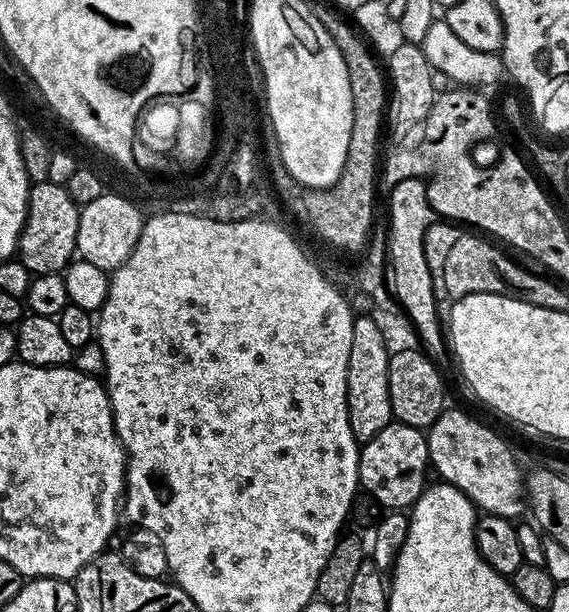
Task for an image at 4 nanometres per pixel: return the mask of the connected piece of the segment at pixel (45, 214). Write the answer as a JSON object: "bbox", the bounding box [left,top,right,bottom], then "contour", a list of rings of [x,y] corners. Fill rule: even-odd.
{"bbox":[16,181,80,276],"contour":[[[52,181],[36,182],[30,187],[26,201],[26,219],[21,236],[18,237],[16,257],[28,268],[31,276],[35,274],[61,274],[71,262],[75,261],[80,232],[80,207],[67,192],[65,186]]]}

